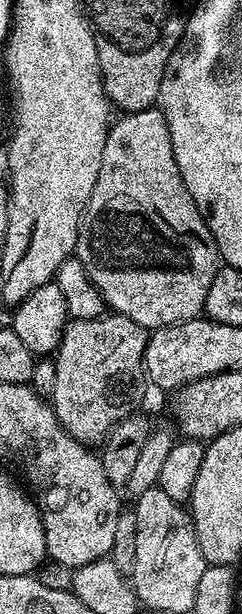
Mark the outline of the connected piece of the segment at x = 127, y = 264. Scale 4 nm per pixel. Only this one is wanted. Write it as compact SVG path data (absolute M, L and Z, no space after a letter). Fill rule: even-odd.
M152 106L140 112L129 112L120 115L120 120L110 125L105 138L105 154L101 154L101 174L97 174L97 186L93 186L93 194L89 198L87 208L82 214L79 226L79 237L75 243L74 255L88 268L87 276L95 283L95 288L103 296L103 303L112 313L137 322L137 326L148 330L164 328L170 324L180 324L186 320L194 320L206 309L209 288L213 286L213 278L219 273L221 257L219 247L201 214L197 210L197 202L185 190L185 182L181 178L181 170L177 170L177 162L173 158L173 142L169 134L167 119L158 107Z

